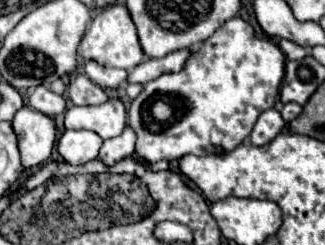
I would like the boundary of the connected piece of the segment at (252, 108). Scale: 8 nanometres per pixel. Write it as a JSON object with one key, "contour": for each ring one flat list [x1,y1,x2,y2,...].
{"contour":[[230,18,206,42,198,46,186,68,178,74,166,74,144,84,144,90,132,100,128,110,128,124,136,130,136,154,146,162,180,160,186,154,210,156,226,154,248,138,260,112,274,106,278,88,284,76,282,50,268,38,258,38,254,28,242,18]]}

